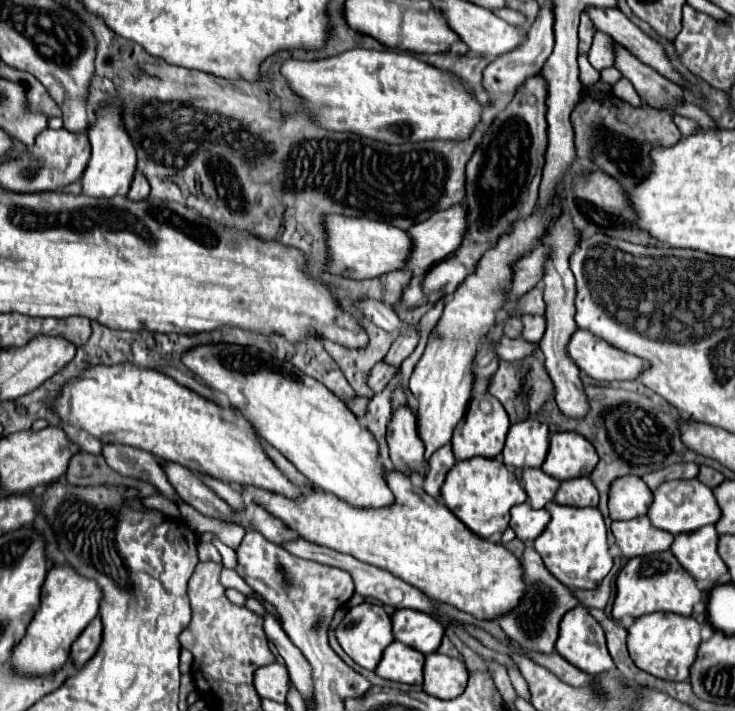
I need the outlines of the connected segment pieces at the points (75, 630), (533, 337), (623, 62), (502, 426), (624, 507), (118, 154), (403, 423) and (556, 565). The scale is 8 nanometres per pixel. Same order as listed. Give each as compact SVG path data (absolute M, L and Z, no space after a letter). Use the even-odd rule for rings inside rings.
M58 564L48 570L40 600L40 610L34 614L24 640L14 648L12 654L14 668L24 674L52 674L64 666L74 640L100 612L102 590L94 580L82 578L70 564Z
M524 314L522 316L522 338L524 340L530 340L530 342L540 342L540 338L544 336L544 330L546 330L546 320L542 316L530 316L530 314Z
M614 42L614 66L622 72L624 78L628 78L636 92L646 100L652 108L662 108L674 100L682 100L684 92L678 84L670 82L662 74L658 74L654 68L642 64L630 50Z
M474 392L472 400L470 400L470 406L468 406L468 412L460 420L460 426L456 426L454 436L452 436L452 450L454 450L456 460L470 460L474 456L496 458L502 452L502 448L504 448L508 428L510 428L510 420L508 420L508 414L506 414L504 406L492 394L488 394L488 392ZM482 400L492 402L492 412L484 414L480 410L480 402Z
M638 476L618 478L610 486L608 508L612 520L632 520L636 516L646 516L652 502L652 490Z
M114 104L110 108L102 108L96 114L96 120L92 122L88 130L88 138L92 144L92 158L88 162L88 168L82 176L82 194L94 196L94 198L114 198L114 196L126 196L136 172L136 148L132 146L130 136L126 134L120 116L120 108Z
M398 406L388 424L388 446L394 468L400 472L424 470L424 444L416 432L416 418L408 406Z
M556 502L546 504L546 510L552 514L552 520L546 526L546 530L540 534L540 538L534 540L534 548L542 556L544 566L562 584L566 584L574 590L578 590L578 588L596 588L604 580L604 576L612 570L612 556L608 554L608 531L600 510L598 508L570 508L570 506L562 506L562 504L556 504Z

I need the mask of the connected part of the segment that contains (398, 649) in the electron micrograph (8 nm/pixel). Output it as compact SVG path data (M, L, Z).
M394 640L382 654L376 674L404 684L422 684L426 656L398 640Z

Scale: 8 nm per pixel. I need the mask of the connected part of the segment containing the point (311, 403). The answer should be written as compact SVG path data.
M224 342L200 344L196 348L190 348L182 354L180 360L208 388L226 394L230 406L236 408L266 442L280 450L298 468L298 472L302 472L312 484L316 484L324 492L332 492L348 504L360 508L382 508L394 502L394 496L384 482L384 468L374 460L374 456L378 454L378 444L374 436L368 430L360 428L356 416L334 392L322 386L322 382L302 374L292 362L274 358L274 354L266 354L264 350L258 350L254 346L238 346Z

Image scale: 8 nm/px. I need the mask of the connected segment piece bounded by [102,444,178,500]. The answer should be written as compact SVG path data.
M104 444L102 456L110 464L110 468L120 472L122 476L146 480L154 484L160 490L160 494L168 496L170 500L178 500L172 484L168 482L164 470L158 466L152 454L132 446L124 446L124 444Z

